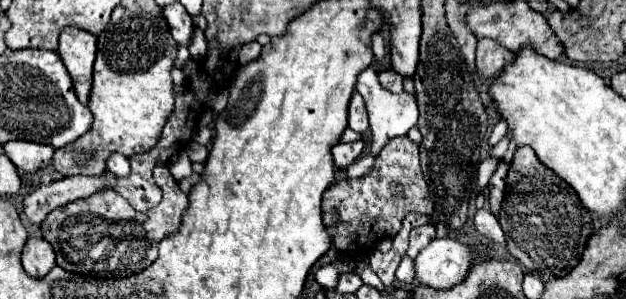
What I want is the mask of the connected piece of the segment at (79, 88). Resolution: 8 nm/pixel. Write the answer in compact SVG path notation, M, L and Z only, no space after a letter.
M66 27L60 33L58 53L72 77L80 103L88 105L90 87L92 87L92 65L96 57L96 37L88 31Z

